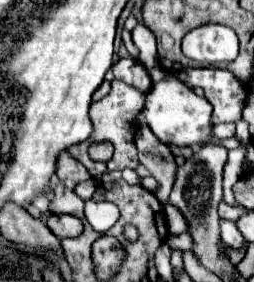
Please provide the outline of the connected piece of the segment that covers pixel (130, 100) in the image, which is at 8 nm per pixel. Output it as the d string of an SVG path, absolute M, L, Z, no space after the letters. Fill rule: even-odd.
M114 79L110 93L104 99L94 101L90 105L90 119L92 119L94 131L92 131L90 139L68 147L68 153L74 159L78 159L90 171L92 177L100 177L102 173L108 173L108 171L114 171L114 169L120 169L120 171L126 169L126 167L134 169L138 165L138 155L136 155L136 145L134 145L134 121L136 121L136 113L144 107L144 97L146 95L140 93L138 89ZM104 141L110 141L114 145L114 157L110 161L104 161L104 163L92 161L90 155L88 155L88 147L94 145L94 143L104 143Z

